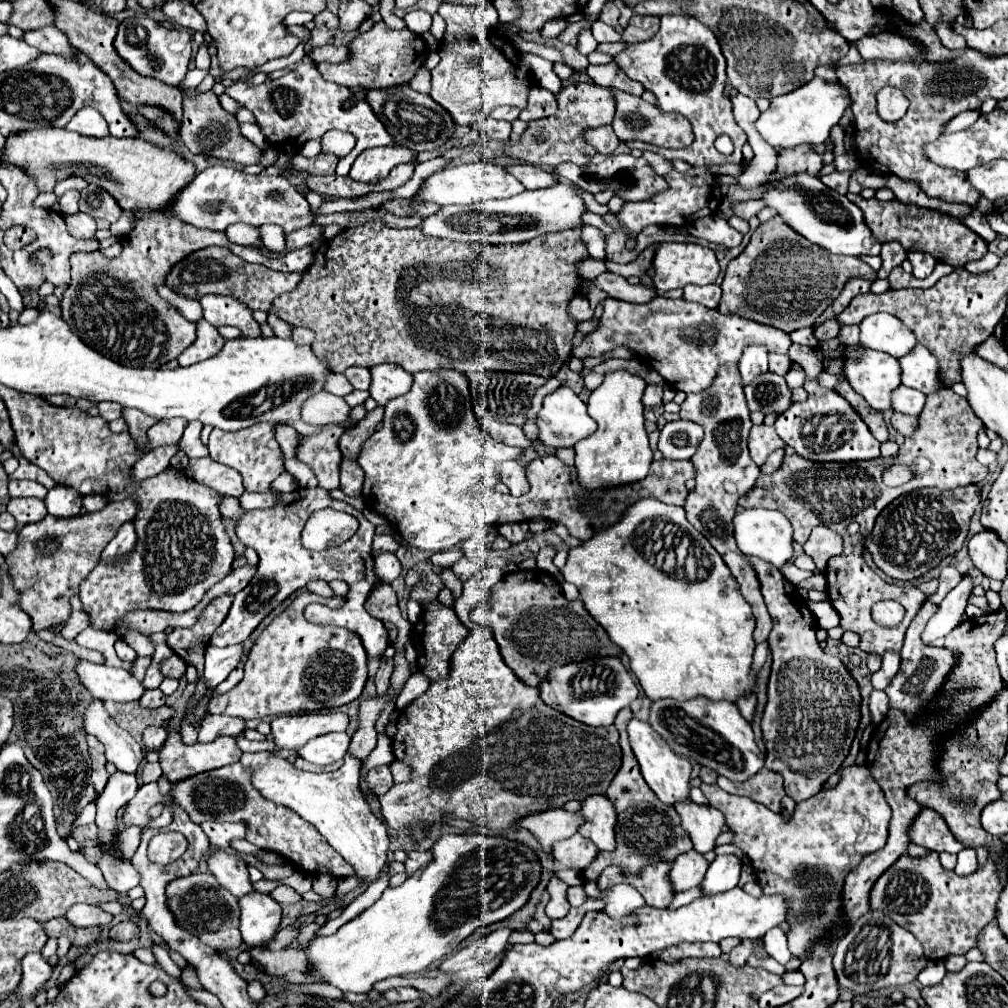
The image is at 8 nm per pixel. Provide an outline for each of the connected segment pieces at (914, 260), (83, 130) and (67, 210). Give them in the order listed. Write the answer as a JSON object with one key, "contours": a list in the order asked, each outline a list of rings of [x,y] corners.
{"contours":[[[[912,251],[912,253],[908,253],[908,261],[912,263],[912,267],[914,267],[914,277],[918,277],[918,279],[924,279],[924,277],[928,277],[932,271],[934,271],[934,265],[938,263],[932,255],[928,255],[928,253],[924,253],[924,251]]],[[[82,107],[66,125],[68,131],[76,131],[86,137],[106,137],[108,123],[94,107]]],[[[68,191],[60,197],[60,211],[64,215],[74,215],[78,213],[78,199],[80,199],[80,191]]]]}

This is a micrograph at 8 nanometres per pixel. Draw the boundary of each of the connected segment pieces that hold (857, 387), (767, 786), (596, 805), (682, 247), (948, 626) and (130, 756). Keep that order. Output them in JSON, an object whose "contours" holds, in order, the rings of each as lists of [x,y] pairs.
{"contours":[[[[862,343],[844,357],[842,371],[856,393],[860,393],[872,409],[890,409],[890,391],[900,385],[900,365],[896,357],[882,351],[866,349]]],[[[765,767],[742,783],[735,783],[730,779],[718,777],[718,785],[728,793],[744,795],[744,797],[749,797],[759,803],[766,803],[775,813],[781,812],[782,797],[786,795],[782,775]]],[[[590,795],[586,799],[580,799],[578,815],[584,819],[584,823],[578,827],[578,833],[590,839],[598,849],[612,851],[616,823],[612,803],[604,795]]],[[[660,243],[656,249],[652,281],[662,293],[684,287],[688,283],[694,283],[694,285],[714,283],[718,273],[720,273],[720,265],[718,265],[716,253],[710,247],[702,247],[696,243]]],[[[962,575],[960,583],[944,597],[944,601],[940,603],[940,611],[930,619],[922,635],[922,641],[926,645],[932,645],[936,639],[946,637],[954,627],[958,627],[968,597],[972,593],[972,587],[974,587],[974,579],[970,575]]],[[[94,699],[84,705],[84,731],[104,743],[106,759],[112,761],[116,769],[124,773],[138,771],[144,759],[144,749],[128,731],[118,727],[102,701]]]]}

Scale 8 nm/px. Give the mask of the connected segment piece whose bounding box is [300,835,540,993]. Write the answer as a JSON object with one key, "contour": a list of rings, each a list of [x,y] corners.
{"contour":[[[442,835],[432,847],[432,861],[400,887],[388,887],[372,907],[344,923],[334,935],[312,937],[306,945],[300,945],[308,957],[306,977],[310,977],[312,983],[334,985],[344,993],[368,993],[378,981],[418,973],[452,953],[456,945],[478,927],[510,917],[528,901],[538,881],[540,863],[534,851],[518,841],[488,835]]]}

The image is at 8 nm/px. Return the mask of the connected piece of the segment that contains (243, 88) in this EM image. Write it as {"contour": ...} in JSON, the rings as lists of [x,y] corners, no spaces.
{"contour":[[[308,73],[308,81],[284,81],[284,83],[266,83],[266,85],[252,85],[250,81],[236,81],[234,85],[226,87],[226,95],[230,95],[242,107],[254,113],[256,125],[262,129],[268,145],[276,147],[282,153],[300,151],[306,141],[320,139],[324,133],[332,129],[354,133],[358,141],[356,141],[356,147],[346,157],[340,157],[338,167],[336,167],[340,175],[348,175],[354,159],[364,149],[396,145],[394,139],[388,135],[386,127],[380,123],[380,119],[370,109],[366,99],[360,99],[354,105],[346,107],[346,101],[350,101],[354,93],[344,85],[324,81],[320,73],[318,73],[318,97],[316,99],[314,95],[310,95],[312,87],[314,87],[314,79],[312,79],[312,73]]]}

